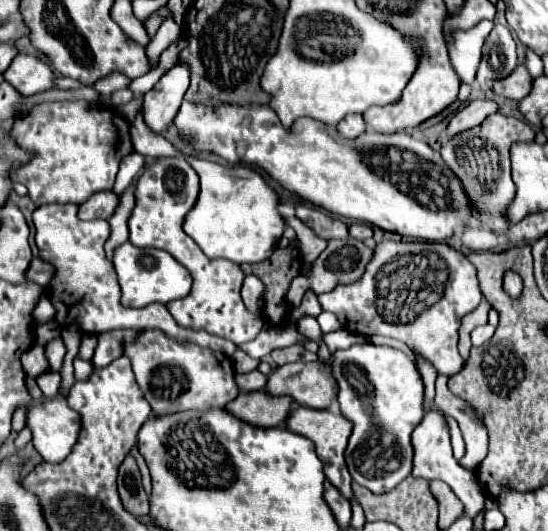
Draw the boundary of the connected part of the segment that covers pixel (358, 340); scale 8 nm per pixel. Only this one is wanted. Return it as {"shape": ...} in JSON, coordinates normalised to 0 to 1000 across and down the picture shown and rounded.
{"shape":[[[619,620],[613,625],[589,629],[589,642],[597,650],[602,665],[609,665],[619,657],[633,657],[648,648],[662,648],[673,638],[664,631],[639,627],[631,620]]]}

